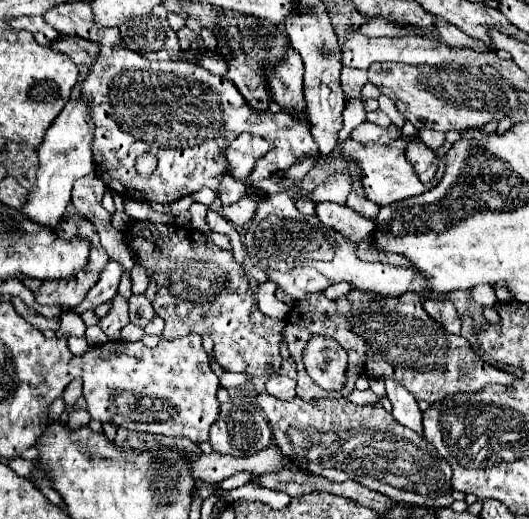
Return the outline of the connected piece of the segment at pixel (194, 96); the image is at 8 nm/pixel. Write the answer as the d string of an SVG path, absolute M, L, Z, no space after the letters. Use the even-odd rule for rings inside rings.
M99 44L99 54L97 54L95 60L91 62L89 74L87 74L87 78L85 78L81 90L83 90L85 96L91 96L91 104L93 104L91 108L95 108L95 112L93 112L93 122L95 122L95 138L93 138L95 172L97 172L99 178L107 184L107 188L111 188L111 190L123 194L125 198L143 200L143 202L157 202L157 204L171 204L171 202L175 202L175 200L179 200L179 198L183 198L183 196L187 196L187 194L199 192L201 188L211 188L213 192L219 192L221 180L223 180L225 176L229 176L229 172L231 172L229 162L227 162L227 158L225 158L225 148L235 140L235 136L239 136L239 134L243 134L243 132L261 136L261 138L265 138L267 142L271 142L271 146L273 146L267 154L263 154L263 156L257 160L255 168L253 168L251 174L249 174L249 184L255 184L255 182L259 182L259 180L263 180L263 178L269 178L269 176L275 174L277 170L289 168L289 166L293 166L295 162L305 160L305 158L313 158L317 164L321 164L321 162L325 160L325 158L321 156L321 152L319 152L319 146L315 144L313 134L311 134L311 124L307 124L305 120L295 120L293 116L289 116L289 114L285 114L285 112L273 114L271 110L253 110L253 108L247 104L247 100L241 96L241 92L237 90L237 86L235 86L231 80L221 78L221 76L217 76L217 74L211 74L209 70L205 70L203 66L199 66L199 64L195 64L195 62L181 62L181 60L177 60L177 62L173 62L173 60L167 60L167 62L151 62L151 60L147 60L147 58L139 56L139 54L135 54L133 50L125 48L123 44L117 44L117 46L111 46L111 48ZM143 152L151 152L151 154L155 154L155 156L159 158L157 170L155 170L155 174L153 174L149 180L139 178L139 176L135 174L135 168L133 168L135 158L137 158L139 154L143 154Z

